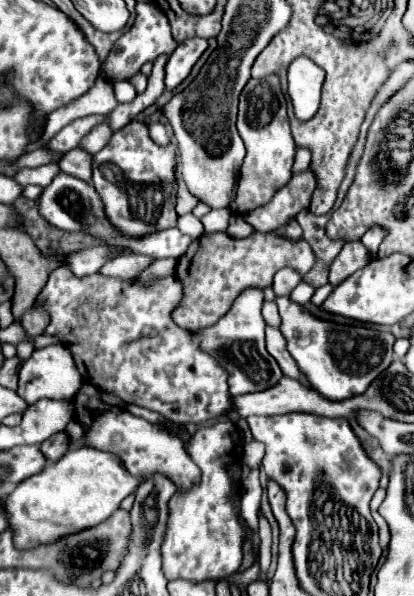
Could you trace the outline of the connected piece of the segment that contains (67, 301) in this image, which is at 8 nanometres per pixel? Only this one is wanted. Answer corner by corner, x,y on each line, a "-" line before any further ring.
58,266
50,272
48,282
38,296
40,298
36,304
50,312
50,324
44,334
58,336
62,344
70,348
82,378
96,388
114,392
124,402
134,402
138,406
160,412
164,418
176,424
206,422
210,418
222,416
230,408
230,392
226,384
228,374
212,356
200,352
198,338
176,326
170,318
172,310
182,300
182,284
174,274
144,288
136,278
128,282
104,278
100,274
76,278
68,266

